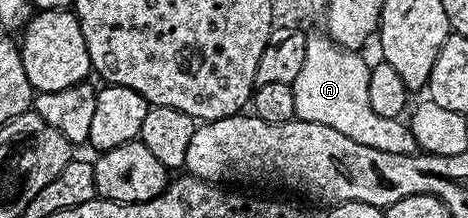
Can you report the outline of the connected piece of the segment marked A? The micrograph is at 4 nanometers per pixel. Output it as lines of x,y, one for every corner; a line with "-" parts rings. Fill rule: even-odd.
308,32
304,62
294,80
291,90
294,97
295,117
300,121
323,123
333,130
352,139
362,146
373,150
386,151
389,154
414,154
418,152
418,145
410,126
400,118
378,115
370,106
369,79
371,78
370,62
365,61
358,52
342,49
324,32

